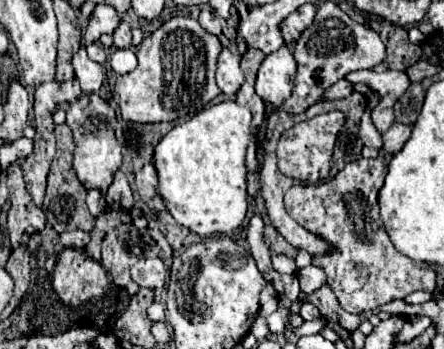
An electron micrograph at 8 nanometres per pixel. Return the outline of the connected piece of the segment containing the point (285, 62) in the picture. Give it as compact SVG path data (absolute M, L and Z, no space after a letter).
M283 45L275 53L267 55L259 67L255 91L257 95L275 107L281 107L283 101L291 95L295 79L295 59L291 51Z

